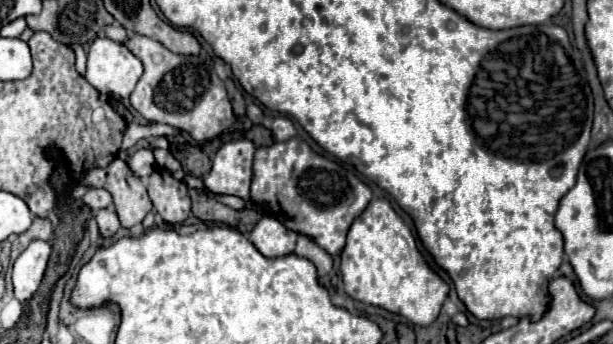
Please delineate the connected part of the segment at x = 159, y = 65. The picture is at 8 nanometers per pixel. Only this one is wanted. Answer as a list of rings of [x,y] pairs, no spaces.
[[[131,35],[125,45],[143,61],[145,67],[137,87],[131,93],[131,105],[147,121],[167,123],[171,127],[187,131],[195,141],[215,139],[235,123],[235,115],[223,81],[201,57],[183,57],[171,53],[161,43],[143,35]]]

